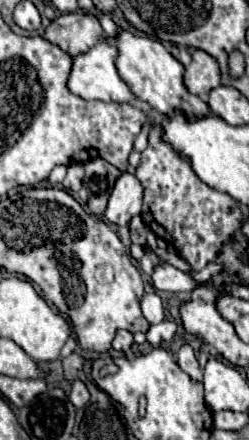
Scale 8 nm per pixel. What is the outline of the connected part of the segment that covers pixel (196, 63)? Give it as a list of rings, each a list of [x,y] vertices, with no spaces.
[[[195,50],[193,60],[185,70],[187,90],[205,100],[205,96],[209,96],[209,92],[219,84],[221,84],[221,72],[217,60],[213,60],[213,56],[209,56],[207,52]]]

